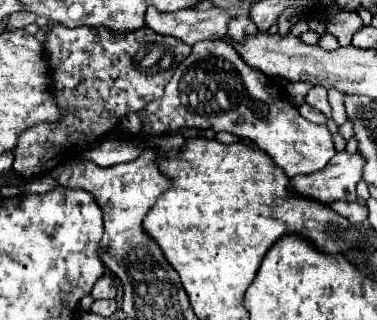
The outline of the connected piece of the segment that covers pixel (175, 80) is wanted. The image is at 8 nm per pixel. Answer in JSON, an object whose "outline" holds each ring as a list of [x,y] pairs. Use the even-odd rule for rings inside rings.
{"outline":[[[224,39],[194,43],[188,59],[176,67],[174,77],[166,85],[166,95],[152,101],[144,111],[122,119],[122,129],[138,129],[142,135],[150,137],[158,135],[158,129],[160,135],[182,129],[226,131],[236,137],[252,139],[288,177],[322,171],[336,153],[328,127],[302,119],[284,91],[272,83],[268,75],[246,65],[234,45]]]}

